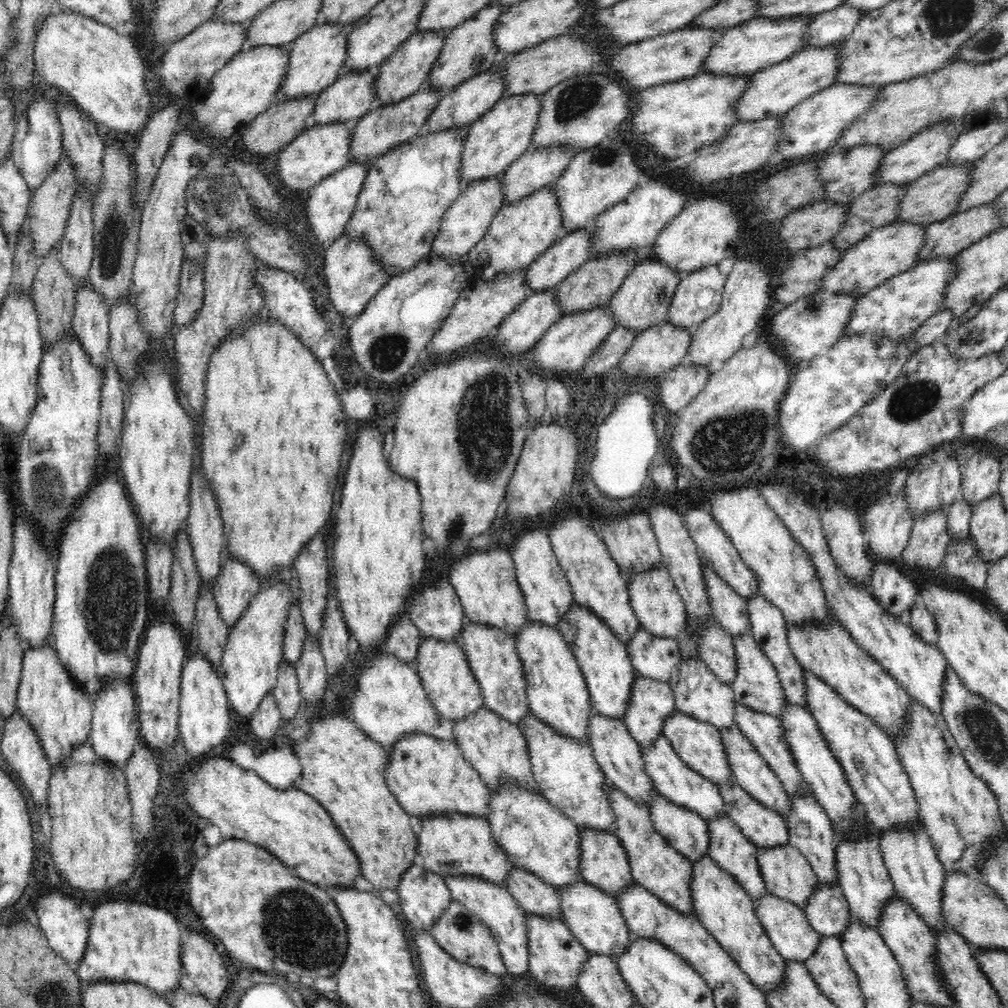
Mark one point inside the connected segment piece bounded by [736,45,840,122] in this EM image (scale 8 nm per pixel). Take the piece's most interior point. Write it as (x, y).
(772, 92)

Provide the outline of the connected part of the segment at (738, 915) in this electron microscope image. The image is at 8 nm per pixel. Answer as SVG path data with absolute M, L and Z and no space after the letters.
M709 856L693 862L692 899L696 919L706 928L720 946L739 964L760 990L772 992L784 984L787 960L776 951L768 933L758 919L756 903L742 885Z

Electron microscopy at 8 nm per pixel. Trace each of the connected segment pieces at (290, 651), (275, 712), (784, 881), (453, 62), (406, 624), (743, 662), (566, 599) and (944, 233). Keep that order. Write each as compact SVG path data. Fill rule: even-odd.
M294 602L294 606L288 610L286 634L284 634L284 646L282 646L283 660L289 662L293 667L298 664L302 656L306 634L307 628L301 610Z
M272 692L262 698L258 710L248 719L250 726L253 728L253 734L256 734L262 740L274 738L279 734L278 728L284 725L279 706Z
M790 845L766 849L758 848L757 854L760 875L764 877L768 892L803 909L808 904L808 900L812 898L812 894L816 892L818 884L821 883L810 862L794 846Z
M495 2L476 12L472 18L464 20L451 30L445 38L442 50L431 66L426 84L437 92L442 88L456 88L458 84L471 77L480 74L494 65L494 58L498 52L497 46L493 41L493 30L498 22L499 16L504 12L504 6Z
M407 614L394 620L394 626L388 630L381 649L385 654L392 654L401 662L414 665L418 658L418 648L422 642L420 629Z
M752 634L734 636L732 642L736 649L736 680L730 683L730 687L734 691L736 702L754 709L754 712L762 712L764 715L769 714L780 719L780 716L784 714L787 698L776 667L770 659L766 658Z
M538 528L518 536L509 553L516 567L516 579L524 593L529 618L546 626L556 627L575 600L566 573L554 554L548 532Z
M995 201L947 216L926 226L924 246L918 253L917 262L924 262L930 258L938 258L938 256L956 256L1000 227L1000 217L995 210Z

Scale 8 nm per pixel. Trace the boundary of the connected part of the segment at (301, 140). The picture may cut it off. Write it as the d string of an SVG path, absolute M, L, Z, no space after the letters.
M332 122L332 124L314 124L300 132L296 138L285 145L277 160L278 178L290 190L311 190L324 178L342 170L350 162L352 123Z

